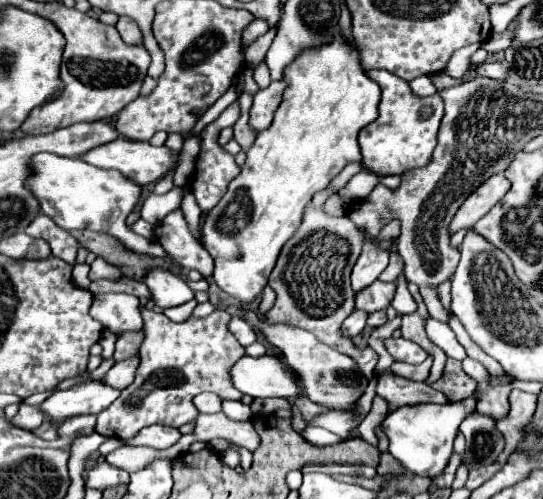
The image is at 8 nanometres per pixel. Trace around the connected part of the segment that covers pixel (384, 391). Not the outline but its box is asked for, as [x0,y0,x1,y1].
[376,370,448,414]

